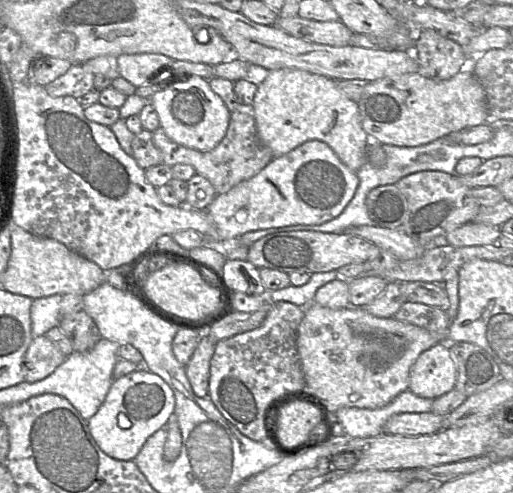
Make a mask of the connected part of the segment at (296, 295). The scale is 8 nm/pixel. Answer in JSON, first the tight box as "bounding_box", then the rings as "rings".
{"bounding_box":[260,271,338,308],"rings":[[[337,271],[314,273],[310,280],[302,286],[289,285],[280,290],[266,289],[260,296],[263,296],[264,304],[273,305],[280,301],[286,301],[306,308],[313,302],[314,296],[320,287],[338,278]]]}

